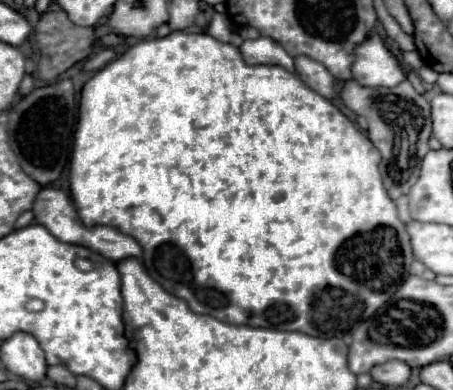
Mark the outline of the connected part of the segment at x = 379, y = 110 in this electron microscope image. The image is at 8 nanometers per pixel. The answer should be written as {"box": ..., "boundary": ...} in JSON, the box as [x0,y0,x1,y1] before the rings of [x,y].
{"box":[340,79,432,199],"boundary":[[[354,79],[344,81],[340,99],[350,111],[368,119],[368,137],[382,155],[380,171],[388,195],[392,199],[398,199],[400,195],[408,193],[416,183],[420,173],[420,163],[428,153],[428,139],[432,133],[428,99],[418,95],[410,85],[410,81],[402,81],[396,87],[370,89],[358,85]]]}

